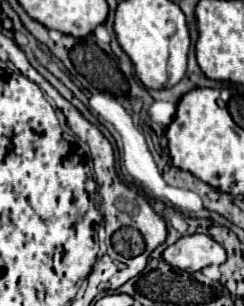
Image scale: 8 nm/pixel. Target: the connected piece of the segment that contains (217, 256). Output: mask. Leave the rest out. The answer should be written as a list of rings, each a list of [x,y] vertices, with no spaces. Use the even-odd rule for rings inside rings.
[[[191,234],[179,238],[173,246],[163,252],[163,260],[173,268],[185,272],[197,272],[205,266],[219,266],[227,260],[227,252],[207,234]]]

